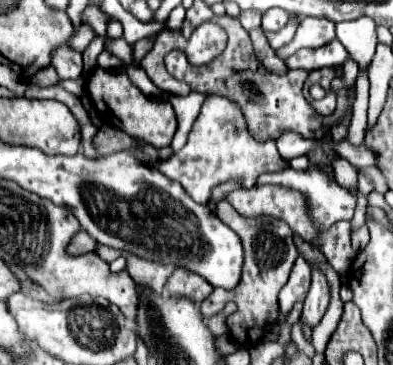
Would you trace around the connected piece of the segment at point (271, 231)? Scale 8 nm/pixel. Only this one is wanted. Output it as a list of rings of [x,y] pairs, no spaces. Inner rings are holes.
[[[219,201],[215,209],[217,209],[217,217],[239,235],[239,239],[243,243],[243,251],[245,251],[245,265],[243,265],[241,283],[231,291],[215,289],[209,295],[209,299],[205,299],[205,303],[201,303],[201,315],[205,319],[213,317],[225,307],[227,301],[233,301],[237,305],[237,311],[235,311],[235,315],[231,315],[227,319],[229,333],[233,333],[237,329],[253,329],[253,327],[265,327],[267,329],[267,327],[277,323],[277,317],[279,317],[279,299],[277,297],[279,297],[281,287],[289,279],[291,267],[293,267],[295,259],[299,257],[299,251],[297,251],[297,247],[277,247],[275,219],[271,219],[271,217],[251,219],[251,217],[239,215],[231,207],[229,201]]]

